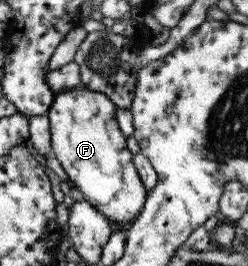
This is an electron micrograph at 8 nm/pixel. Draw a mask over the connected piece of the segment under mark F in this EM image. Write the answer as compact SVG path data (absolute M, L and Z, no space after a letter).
M79 87L54 95L45 115L48 118L51 155L54 155L60 162L61 168L67 174L68 182L75 188L76 194L103 214L109 223L127 228L131 224L131 220L133 222L138 216L143 206L146 188L132 163L132 154L126 147L126 138L121 134L118 124L115 122L115 111L114 104L101 92Z

